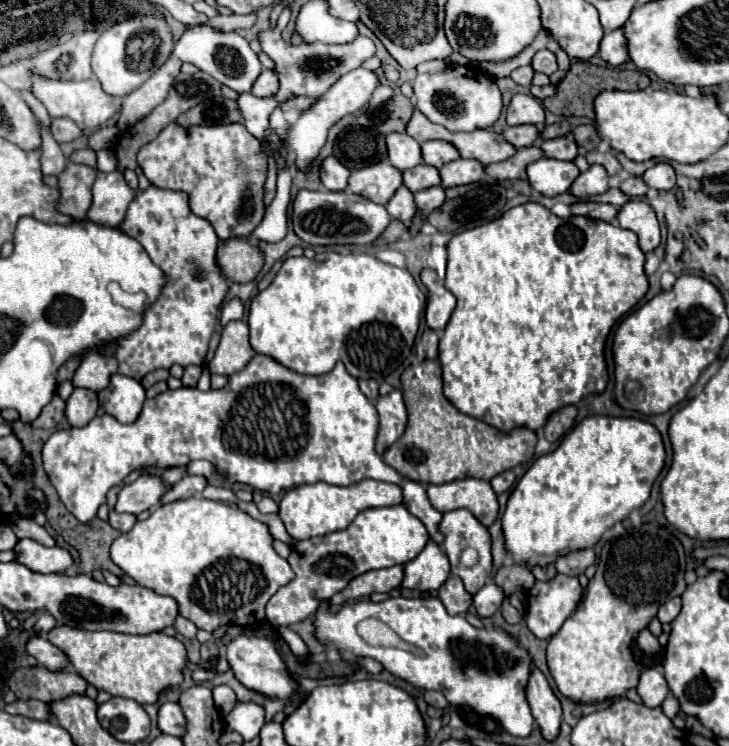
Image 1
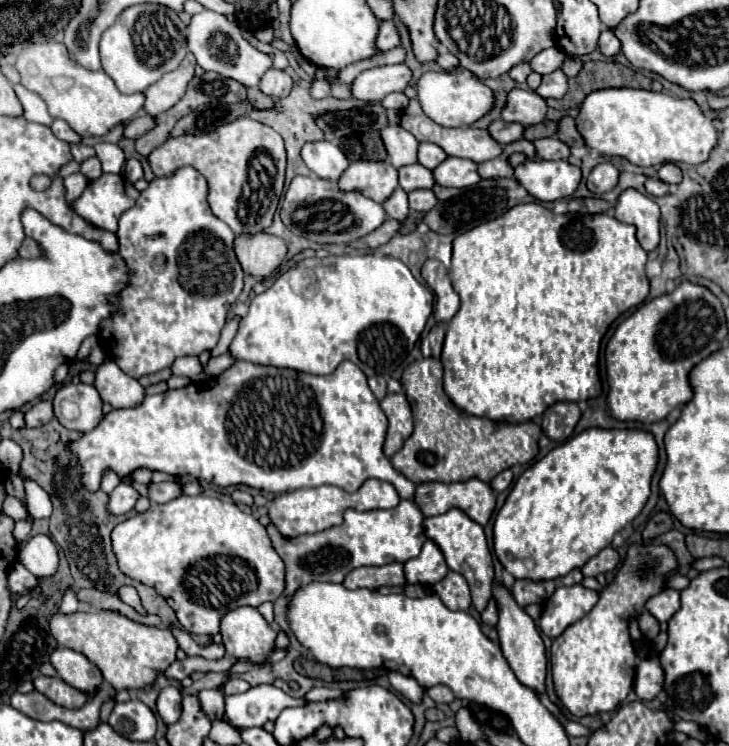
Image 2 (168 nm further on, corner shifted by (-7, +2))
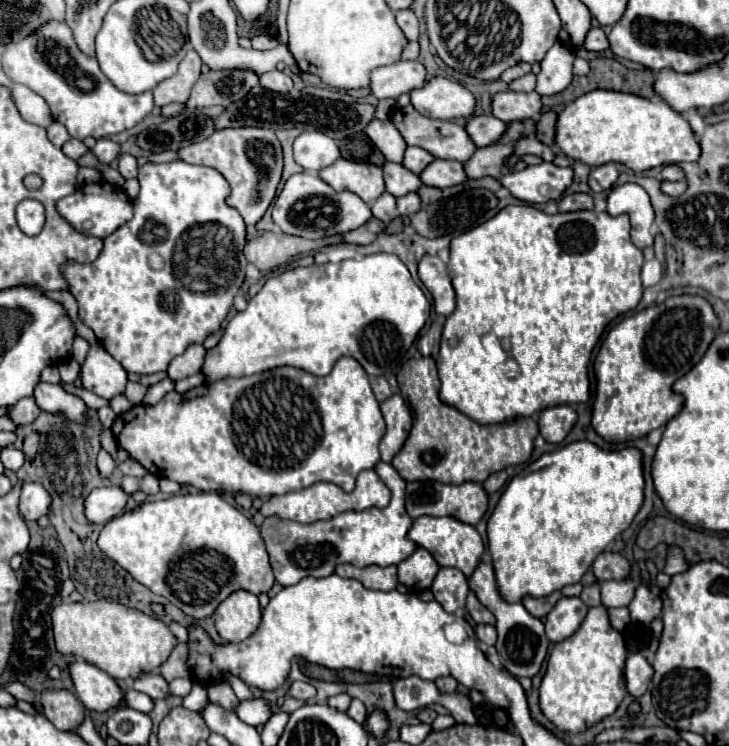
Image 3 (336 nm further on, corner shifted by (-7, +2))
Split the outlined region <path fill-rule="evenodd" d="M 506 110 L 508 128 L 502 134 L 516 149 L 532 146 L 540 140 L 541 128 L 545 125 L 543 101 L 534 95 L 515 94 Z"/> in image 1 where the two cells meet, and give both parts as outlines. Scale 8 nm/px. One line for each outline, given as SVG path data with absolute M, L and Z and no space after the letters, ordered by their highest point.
M515 94L509 104L506 110L508 127L530 124L542 128L545 125L543 101L534 95Z
M530 124L512 126L505 129L502 132L505 140L514 144L516 149L532 146L541 137L541 128Z

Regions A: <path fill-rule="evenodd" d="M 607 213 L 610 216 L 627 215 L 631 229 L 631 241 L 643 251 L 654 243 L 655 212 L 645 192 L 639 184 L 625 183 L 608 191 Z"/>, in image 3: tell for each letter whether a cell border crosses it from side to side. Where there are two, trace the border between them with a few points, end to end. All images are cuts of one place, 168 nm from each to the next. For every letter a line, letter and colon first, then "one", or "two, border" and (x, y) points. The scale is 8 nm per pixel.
A: one

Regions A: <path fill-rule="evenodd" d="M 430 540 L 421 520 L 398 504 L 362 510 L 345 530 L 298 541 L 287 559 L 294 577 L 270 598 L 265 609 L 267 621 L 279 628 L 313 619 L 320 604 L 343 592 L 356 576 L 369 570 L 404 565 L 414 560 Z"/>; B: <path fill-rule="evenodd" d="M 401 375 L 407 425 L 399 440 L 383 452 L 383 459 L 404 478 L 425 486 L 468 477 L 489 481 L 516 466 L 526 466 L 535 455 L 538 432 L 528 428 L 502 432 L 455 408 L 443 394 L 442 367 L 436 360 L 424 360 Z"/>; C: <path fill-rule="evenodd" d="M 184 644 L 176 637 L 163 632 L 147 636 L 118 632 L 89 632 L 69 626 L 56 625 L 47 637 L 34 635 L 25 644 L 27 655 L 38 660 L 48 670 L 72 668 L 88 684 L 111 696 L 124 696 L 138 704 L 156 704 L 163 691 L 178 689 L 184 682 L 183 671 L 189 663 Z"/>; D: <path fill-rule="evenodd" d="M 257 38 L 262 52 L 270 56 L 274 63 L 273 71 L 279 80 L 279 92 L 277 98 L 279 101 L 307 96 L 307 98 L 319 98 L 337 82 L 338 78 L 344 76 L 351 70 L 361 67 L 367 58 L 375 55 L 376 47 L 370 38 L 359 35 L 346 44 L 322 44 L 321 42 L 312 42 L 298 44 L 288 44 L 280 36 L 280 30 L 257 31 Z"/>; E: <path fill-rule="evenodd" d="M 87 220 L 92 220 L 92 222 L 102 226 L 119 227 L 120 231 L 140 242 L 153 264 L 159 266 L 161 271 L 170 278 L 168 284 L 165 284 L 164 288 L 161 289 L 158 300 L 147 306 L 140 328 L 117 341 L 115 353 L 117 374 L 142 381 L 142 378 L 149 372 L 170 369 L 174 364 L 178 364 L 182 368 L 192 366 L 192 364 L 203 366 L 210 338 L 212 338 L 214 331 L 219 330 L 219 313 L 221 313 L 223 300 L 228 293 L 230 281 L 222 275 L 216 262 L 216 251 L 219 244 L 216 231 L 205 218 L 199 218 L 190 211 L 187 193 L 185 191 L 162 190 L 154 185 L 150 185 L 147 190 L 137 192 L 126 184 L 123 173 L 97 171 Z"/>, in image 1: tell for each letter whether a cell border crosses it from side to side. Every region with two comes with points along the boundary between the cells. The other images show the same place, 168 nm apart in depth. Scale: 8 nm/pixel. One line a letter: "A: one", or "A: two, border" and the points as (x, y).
A: one
B: one
C: two, border (47, 637), (63, 653), (70, 667)
D: one
E: two, border (138, 192), (127, 205), (125, 216), (119, 227)

